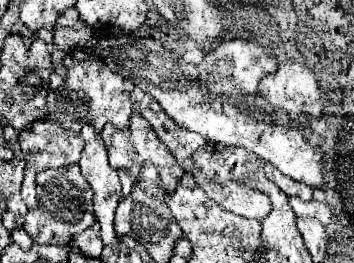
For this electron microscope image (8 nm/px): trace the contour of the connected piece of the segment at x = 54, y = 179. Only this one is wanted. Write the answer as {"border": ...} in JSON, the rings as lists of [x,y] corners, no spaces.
{"border":[[[68,165],[60,169],[46,169],[36,175],[38,185],[38,209],[28,211],[24,229],[36,241],[44,245],[68,245],[76,233],[86,231],[94,225],[92,209],[92,189],[82,177],[78,165]]]}

